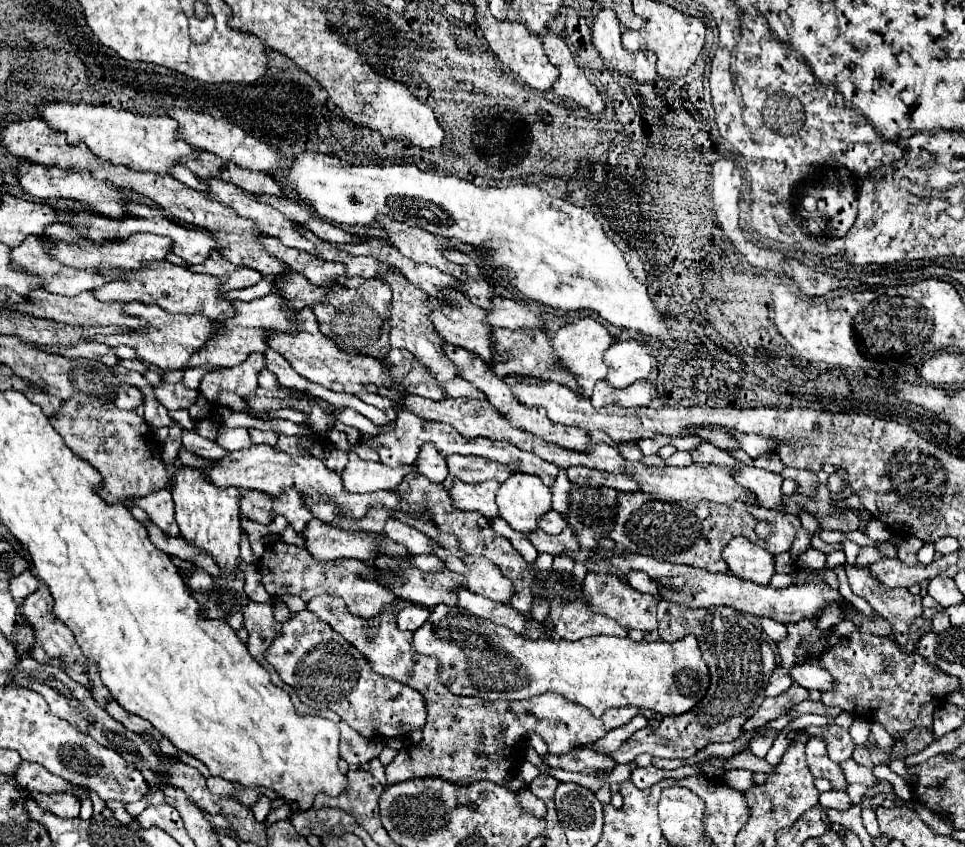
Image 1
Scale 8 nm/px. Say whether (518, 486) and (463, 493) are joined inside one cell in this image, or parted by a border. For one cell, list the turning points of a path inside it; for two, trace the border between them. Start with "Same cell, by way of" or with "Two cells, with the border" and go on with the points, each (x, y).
Two cells, with the border (500, 517), (499, 508), (496, 504), (495, 499), (497, 491), (500, 489), (501, 483)

